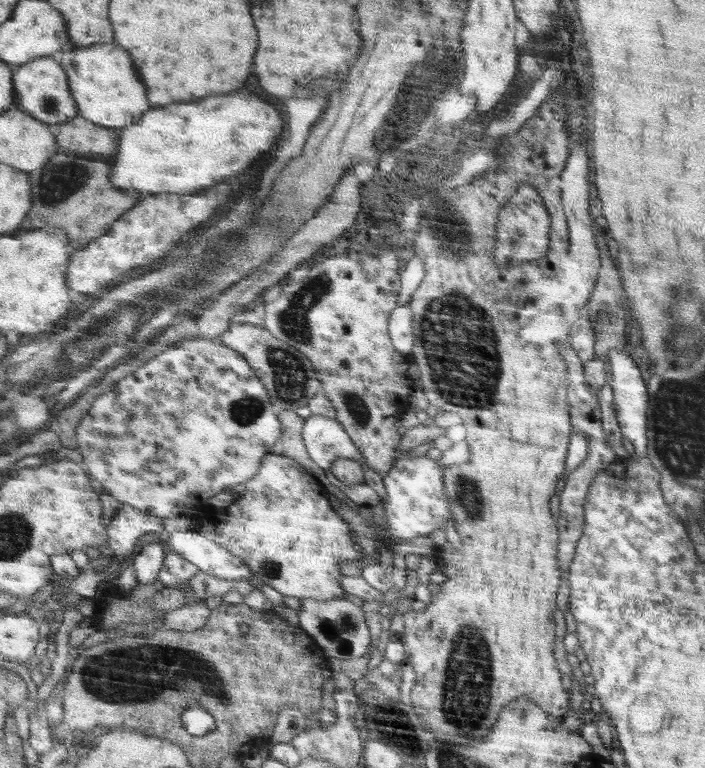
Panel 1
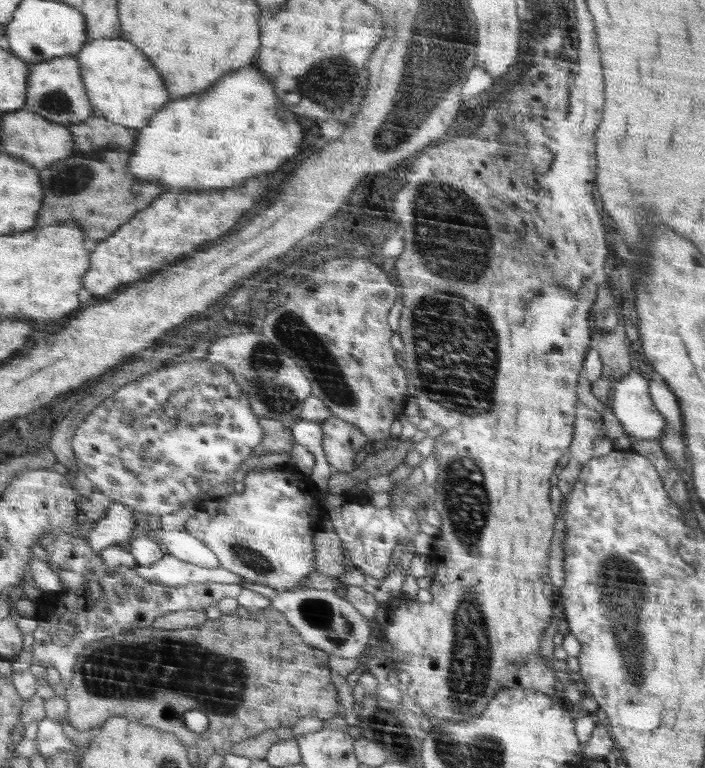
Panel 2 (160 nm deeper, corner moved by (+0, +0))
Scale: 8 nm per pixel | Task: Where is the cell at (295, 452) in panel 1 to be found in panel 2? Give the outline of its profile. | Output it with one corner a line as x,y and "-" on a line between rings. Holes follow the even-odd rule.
260,418
261,426
267,436
263,438
263,442
256,448
252,454
262,456
262,454
276,452
290,452
295,449
296,440
292,435
292,430
285,427
284,422
279,420
270,420

